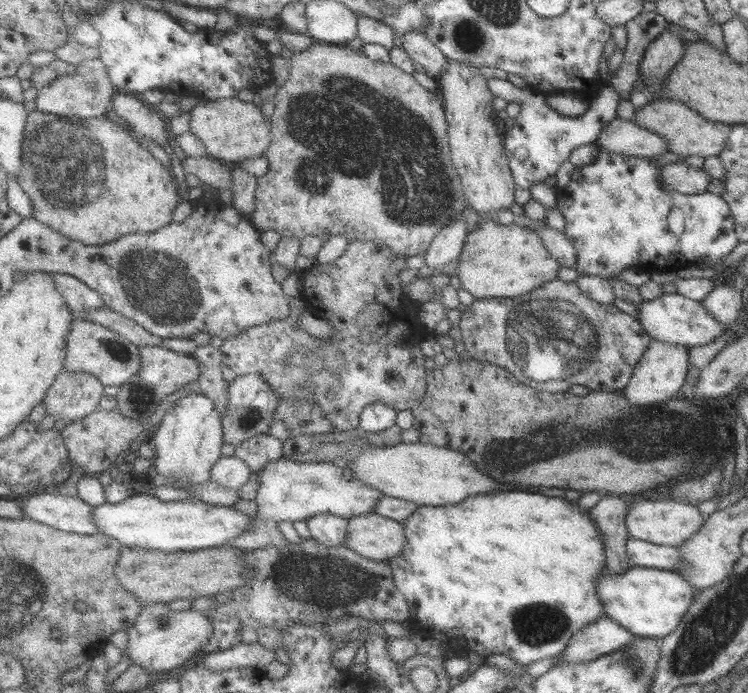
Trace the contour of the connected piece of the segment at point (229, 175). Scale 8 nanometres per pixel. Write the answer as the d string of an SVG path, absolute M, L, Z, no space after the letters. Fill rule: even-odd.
M203 156L185 158L180 162L184 172L195 175L202 183L211 187L230 190L234 187L234 173L232 164L219 158Z

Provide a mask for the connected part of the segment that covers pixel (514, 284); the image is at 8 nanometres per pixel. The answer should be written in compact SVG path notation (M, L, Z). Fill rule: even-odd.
M489 220L468 233L453 274L473 299L502 299L517 297L555 279L559 267L534 230Z

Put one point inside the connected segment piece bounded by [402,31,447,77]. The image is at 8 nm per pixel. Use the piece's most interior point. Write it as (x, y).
(421, 48)

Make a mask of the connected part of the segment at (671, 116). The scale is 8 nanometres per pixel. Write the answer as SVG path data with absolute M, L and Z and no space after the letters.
M670 99L648 101L641 107L634 109L631 120L640 128L653 132L668 146L668 152L686 156L700 156L701 158L716 156L721 152L727 141L730 125L720 122L711 122L699 116L686 104Z

